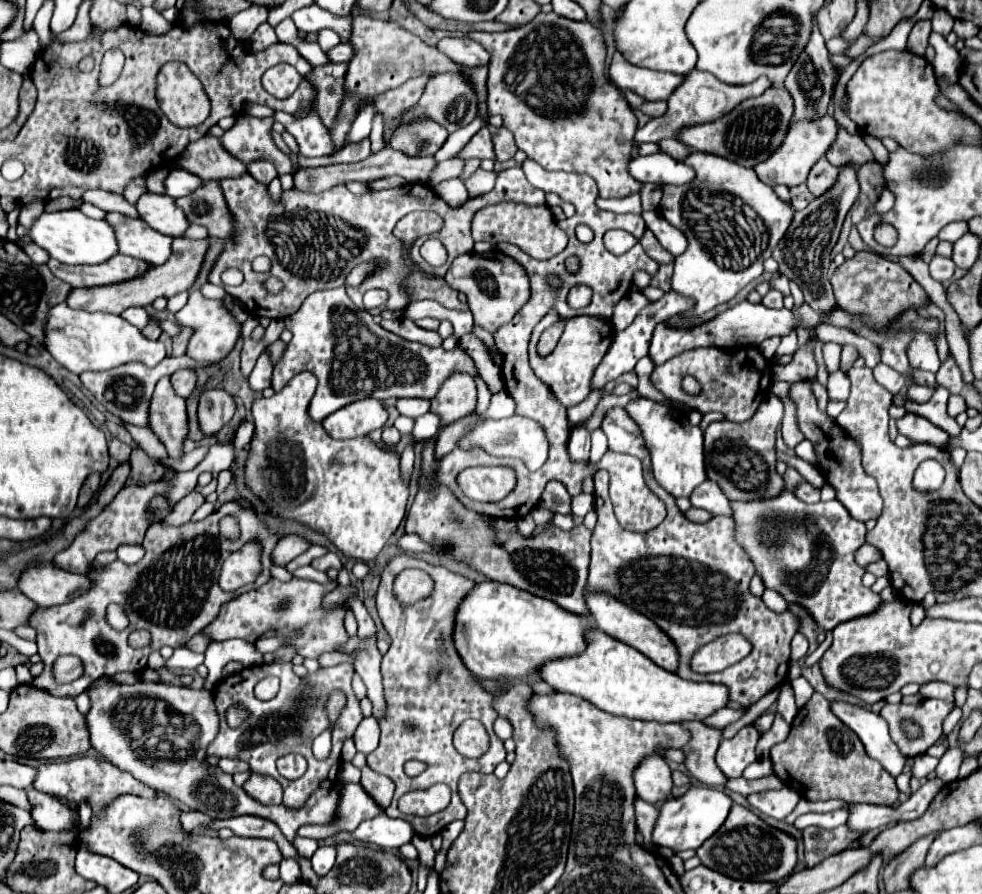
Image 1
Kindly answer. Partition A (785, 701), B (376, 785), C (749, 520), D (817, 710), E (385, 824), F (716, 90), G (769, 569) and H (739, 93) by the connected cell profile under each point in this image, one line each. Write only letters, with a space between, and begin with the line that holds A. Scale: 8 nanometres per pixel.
A
B
C G
D
E
F H

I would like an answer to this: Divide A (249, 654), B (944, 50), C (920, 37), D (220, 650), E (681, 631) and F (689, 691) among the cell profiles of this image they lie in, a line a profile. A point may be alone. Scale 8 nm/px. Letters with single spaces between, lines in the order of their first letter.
A D
B
C
E
F

